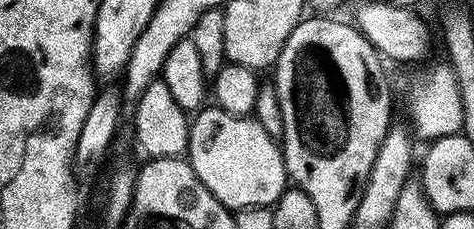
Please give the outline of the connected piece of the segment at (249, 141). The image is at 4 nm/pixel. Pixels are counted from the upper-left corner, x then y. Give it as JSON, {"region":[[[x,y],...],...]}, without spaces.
{"region":[[[217,105],[203,106],[189,124],[185,154],[196,177],[231,212],[241,207],[270,207],[287,190],[283,148],[253,117],[232,115]]]}

